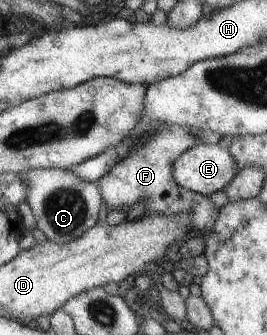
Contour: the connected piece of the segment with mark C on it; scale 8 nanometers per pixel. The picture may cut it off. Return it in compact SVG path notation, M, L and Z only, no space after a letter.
M33 168L18 173L24 187L24 201L28 203L36 221L36 228L47 240L56 244L73 241L102 219L102 201L94 182L79 179L71 170Z

